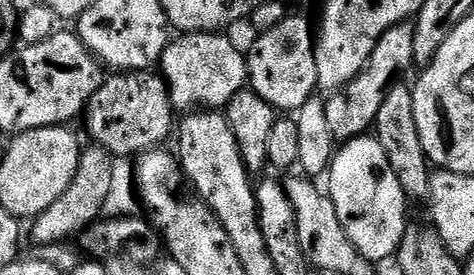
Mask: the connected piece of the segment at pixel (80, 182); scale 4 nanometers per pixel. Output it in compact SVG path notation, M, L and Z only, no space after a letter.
M92 144L81 153L78 172L74 172L74 180L70 180L70 188L46 208L31 223L32 238L40 246L52 246L63 238L79 235L88 229L93 222L97 221L105 213L104 205L112 194L112 165L114 159L111 154L105 152L102 147Z

